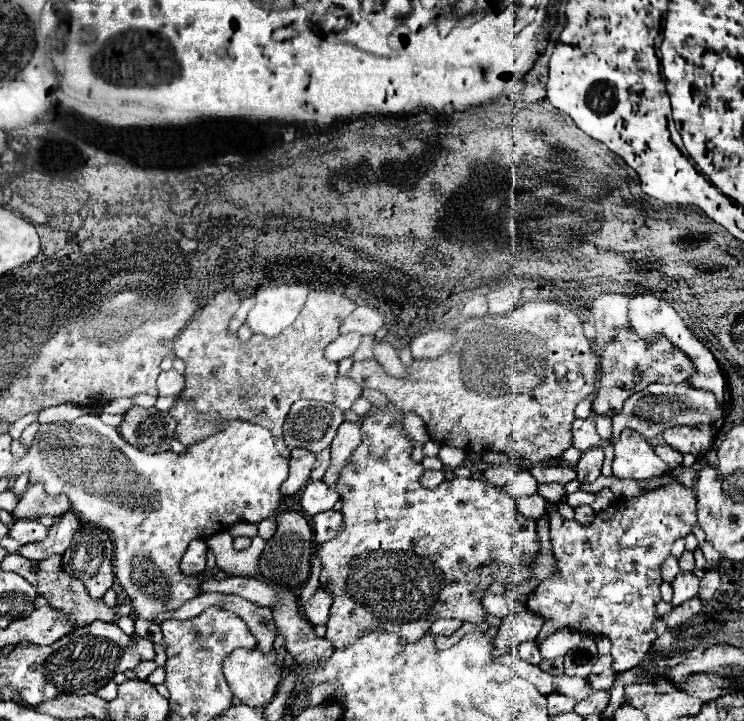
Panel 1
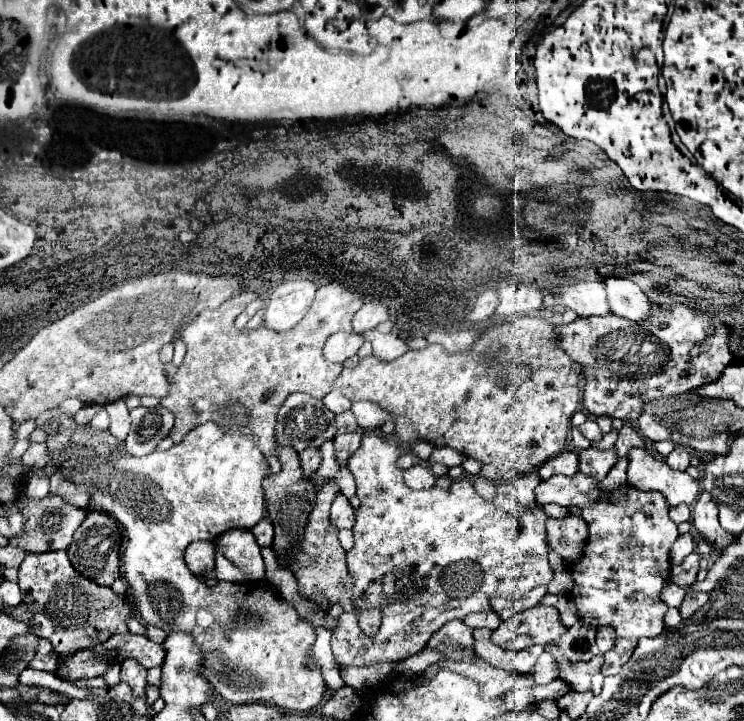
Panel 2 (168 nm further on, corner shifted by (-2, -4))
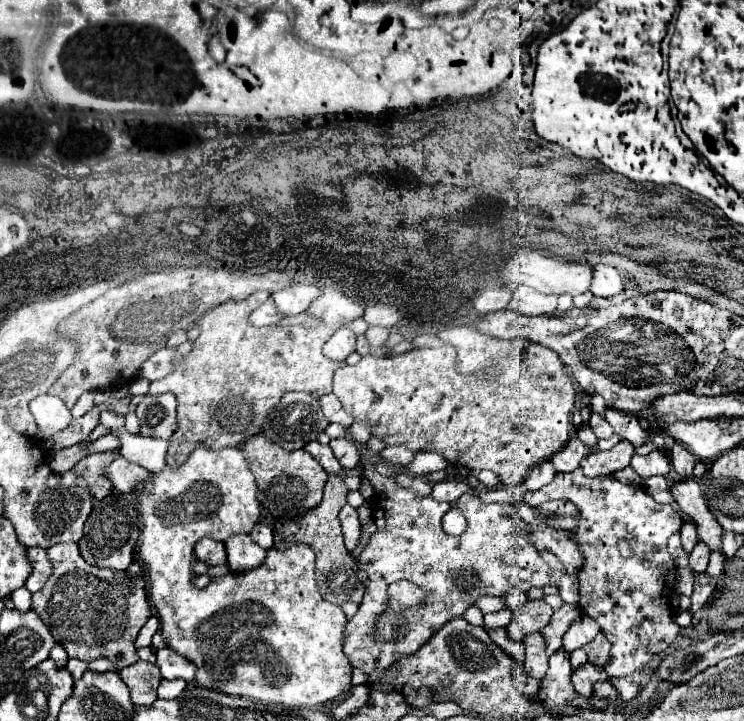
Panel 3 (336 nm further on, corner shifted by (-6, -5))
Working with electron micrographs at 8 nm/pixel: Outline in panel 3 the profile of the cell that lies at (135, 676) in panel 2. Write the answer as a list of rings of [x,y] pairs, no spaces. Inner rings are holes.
[[[138,661],[120,671],[122,681],[130,689],[130,701],[134,705],[152,705],[156,701],[156,689],[160,685],[160,669],[158,665]]]

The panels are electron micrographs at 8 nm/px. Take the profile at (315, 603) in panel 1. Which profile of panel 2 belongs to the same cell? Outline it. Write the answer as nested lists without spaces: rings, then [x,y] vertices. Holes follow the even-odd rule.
[[[324,484],[322,490],[318,492],[316,496],[316,504],[314,504],[314,510],[310,512],[310,520],[308,520],[308,526],[306,526],[306,534],[304,534],[304,540],[300,544],[302,552],[292,560],[290,568],[298,580],[298,590],[302,596],[310,598],[314,604],[318,604],[320,608],[328,610],[332,608],[334,604],[342,606],[346,612],[352,612],[354,606],[350,602],[350,596],[352,596],[352,578],[348,574],[348,568],[346,568],[346,552],[342,550],[340,542],[338,542],[338,536],[336,536],[336,530],[330,526],[330,506],[332,506],[332,500],[336,498],[336,488],[332,488],[332,484]],[[316,594],[324,596],[326,602],[322,602]]]

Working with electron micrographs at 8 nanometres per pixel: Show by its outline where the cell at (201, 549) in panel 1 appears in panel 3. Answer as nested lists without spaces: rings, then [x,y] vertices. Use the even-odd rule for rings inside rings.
[[[204,537],[196,543],[194,553],[200,561],[206,565],[224,565],[226,563],[226,547],[220,541],[214,541],[210,537]]]

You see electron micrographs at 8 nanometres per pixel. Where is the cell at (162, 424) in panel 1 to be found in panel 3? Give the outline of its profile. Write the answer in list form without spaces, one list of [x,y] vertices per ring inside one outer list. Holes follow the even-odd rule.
[[[172,393],[144,395],[136,415],[140,419],[140,435],[168,439],[176,431],[176,397]]]

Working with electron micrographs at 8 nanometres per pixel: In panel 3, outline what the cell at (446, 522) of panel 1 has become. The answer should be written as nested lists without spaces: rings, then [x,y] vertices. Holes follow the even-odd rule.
[[[372,463],[364,465],[364,475],[376,491],[374,523],[378,525],[378,531],[370,537],[368,547],[358,557],[362,571],[368,573],[368,591],[356,615],[346,625],[344,653],[350,657],[352,667],[362,669],[368,675],[392,667],[402,655],[416,653],[446,621],[462,617],[462,613],[474,605],[476,597],[504,597],[514,585],[520,585],[522,589],[556,585],[564,603],[578,605],[578,577],[550,569],[540,559],[536,547],[520,533],[524,523],[512,503],[482,503],[472,491],[464,493],[454,503],[440,503],[400,487],[392,477],[380,475]],[[448,509],[458,509],[466,519],[468,527],[458,537],[448,535],[442,529],[442,517]],[[506,549],[515,550],[514,554],[519,558],[516,565],[510,565],[510,557],[504,554]],[[396,581],[416,583],[426,591],[426,603],[420,609],[422,617],[408,623],[408,633],[402,641],[380,643],[376,623],[388,599],[388,585]]]

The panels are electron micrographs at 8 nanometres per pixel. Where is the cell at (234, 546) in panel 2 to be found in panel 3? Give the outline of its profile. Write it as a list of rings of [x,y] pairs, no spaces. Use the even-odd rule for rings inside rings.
[[[234,535],[224,545],[228,553],[228,567],[236,573],[244,573],[258,567],[266,557],[266,551],[256,545],[250,535]]]

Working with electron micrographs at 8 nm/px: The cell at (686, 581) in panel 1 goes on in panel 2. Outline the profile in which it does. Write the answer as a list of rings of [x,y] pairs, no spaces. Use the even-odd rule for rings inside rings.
[[[692,552],[690,556],[686,556],[680,566],[674,566],[674,568],[670,570],[670,580],[672,580],[674,584],[678,584],[680,588],[688,590],[688,588],[696,582],[696,574],[698,574],[698,570],[700,570],[698,560],[700,560],[700,554],[698,554],[698,552]]]

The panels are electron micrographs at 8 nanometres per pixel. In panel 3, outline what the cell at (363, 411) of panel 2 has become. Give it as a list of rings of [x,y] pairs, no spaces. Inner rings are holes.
[[[352,423],[350,427],[350,435],[356,443],[366,443],[372,435],[370,435],[370,427],[366,423]]]

